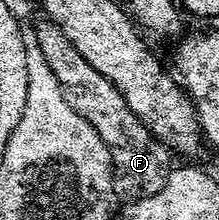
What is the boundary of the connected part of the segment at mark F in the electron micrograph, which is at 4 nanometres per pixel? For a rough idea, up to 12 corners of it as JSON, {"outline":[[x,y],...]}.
{"outline":[[33,26],[61,92],[111,153],[115,193],[147,198],[172,155],[61,32]]}

